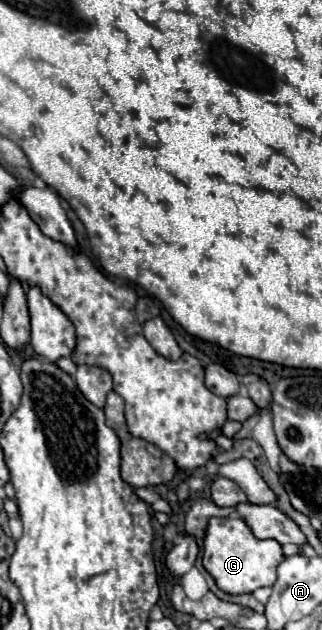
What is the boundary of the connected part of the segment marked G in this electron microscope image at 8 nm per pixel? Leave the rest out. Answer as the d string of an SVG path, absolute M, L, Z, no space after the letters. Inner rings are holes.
M212 518L204 538L204 568L212 574L218 588L228 594L248 594L276 582L276 566L284 560L276 540L258 540L240 518Z

